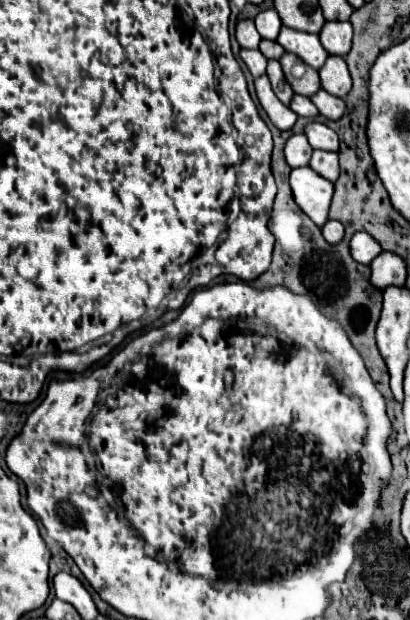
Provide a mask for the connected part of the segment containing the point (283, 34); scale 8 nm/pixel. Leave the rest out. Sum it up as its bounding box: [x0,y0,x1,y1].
[276,27,328,69]

